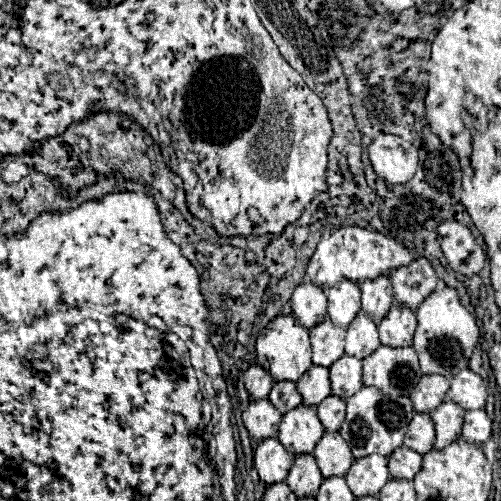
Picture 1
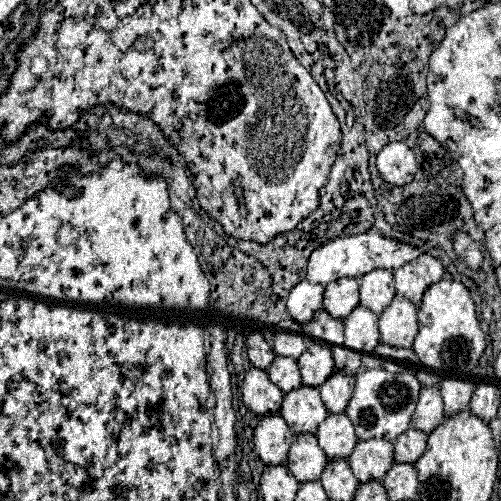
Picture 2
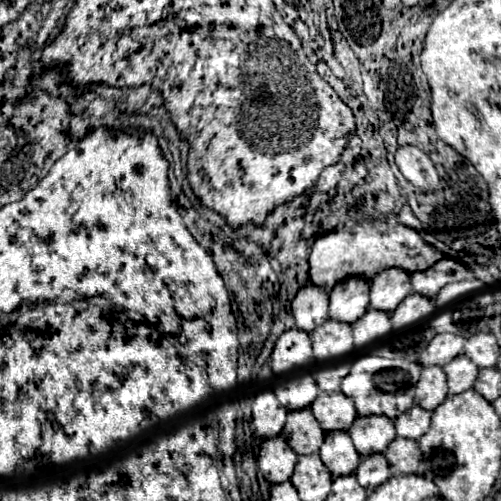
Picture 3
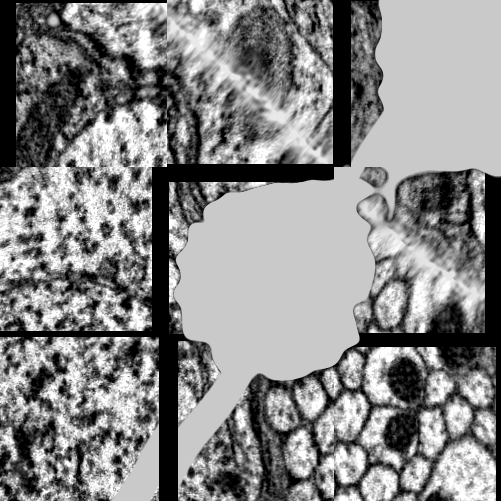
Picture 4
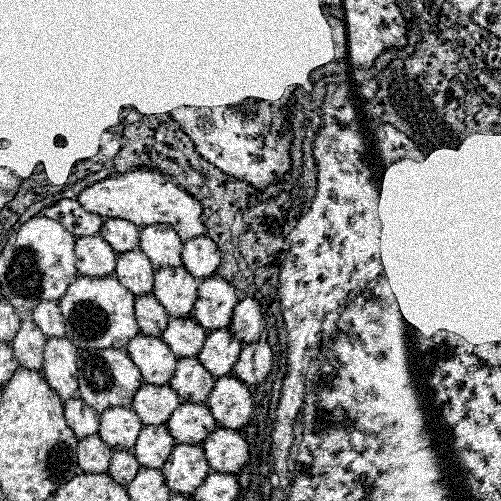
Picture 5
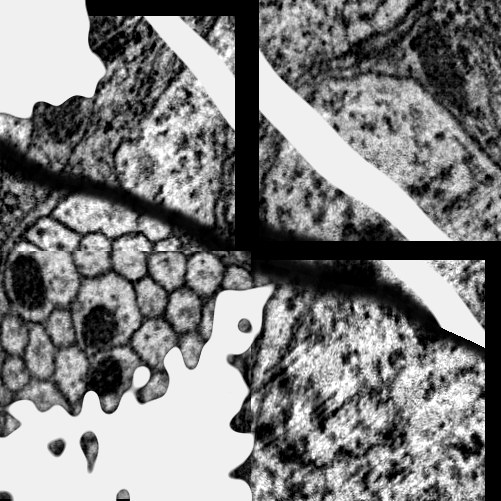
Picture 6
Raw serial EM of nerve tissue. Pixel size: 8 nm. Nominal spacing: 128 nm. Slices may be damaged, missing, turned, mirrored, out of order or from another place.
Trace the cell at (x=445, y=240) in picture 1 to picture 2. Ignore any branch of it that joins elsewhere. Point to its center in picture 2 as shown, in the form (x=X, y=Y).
(x=465, y=247)

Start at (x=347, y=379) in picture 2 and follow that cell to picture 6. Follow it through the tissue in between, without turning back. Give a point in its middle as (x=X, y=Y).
(x=153, y=341)

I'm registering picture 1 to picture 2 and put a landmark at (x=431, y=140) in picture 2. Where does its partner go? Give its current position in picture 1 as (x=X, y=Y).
(x=434, y=133)

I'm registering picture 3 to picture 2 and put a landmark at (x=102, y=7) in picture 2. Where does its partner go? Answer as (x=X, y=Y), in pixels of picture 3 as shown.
(x=110, y=0)

